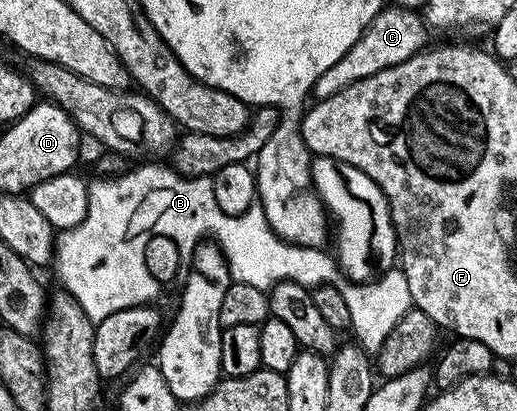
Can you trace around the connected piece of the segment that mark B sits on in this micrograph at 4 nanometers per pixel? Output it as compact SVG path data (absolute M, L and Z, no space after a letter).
M143 163L143 164L147 164L147 165L141 166L140 169L132 169L131 167L131 168L128 168L124 172L120 172L118 175L112 176L110 179L101 179L105 181L94 182L92 180L90 182L89 192L87 194L87 214L85 215L85 219L81 219L81 223L77 223L77 227L73 227L72 229L62 230L62 232L60 232L57 237L57 256L54 258L54 261L53 261L53 270L55 269L56 275L59 276L60 283L63 284L60 286L62 286L62 288L65 290L65 292L67 292L67 294L69 294L70 297L72 297L73 299L77 299L77 303L81 307L81 311L89 318L91 322L98 323L100 321L104 321L106 317L108 317L109 315L113 315L117 311L121 311L122 309L128 309L129 307L137 307L140 303L146 302L148 299L151 299L151 296L153 296L154 293L158 291L158 289L161 289L160 282L155 281L153 279L153 275L149 275L149 267L145 267L145 243L147 242L147 238L152 237L153 235L165 235L169 239L173 239L177 243L177 247L179 248L180 258L189 259L192 257L192 255L195 254L195 246L200 244L200 242L202 242L204 238L206 238L203 236L205 236L206 233L208 233L209 236L215 237L216 242L214 241L214 244L217 246L217 249L218 249L217 244L219 244L220 251L223 252L225 256L227 256L227 269L229 272L232 273L230 276L234 278L234 280L240 281L241 283L253 283L253 287L257 287L258 289L262 289L264 291L270 291L271 288L273 288L273 286L275 286L276 283L279 281L292 281L293 283L297 283L298 285L306 285L308 287L318 287L321 285L335 285L336 284L337 279L335 279L335 273L337 277L337 265L336 265L336 262L333 260L332 254L330 252L328 252L329 254L327 254L327 251L324 251L322 248L310 249L309 246L293 245L288 241L284 241L282 238L280 238L279 236L277 236L277 234L274 233L273 227L269 225L269 221L267 220L266 216L264 215L262 211L242 213L241 215L237 215L236 217L230 217L229 215L225 215L225 211L221 211L221 207L217 207L217 203L213 199L213 183L211 182L210 176L183 177L181 174L175 172L172 168L166 167L166 169L162 169L162 167L159 166L159 163Z

